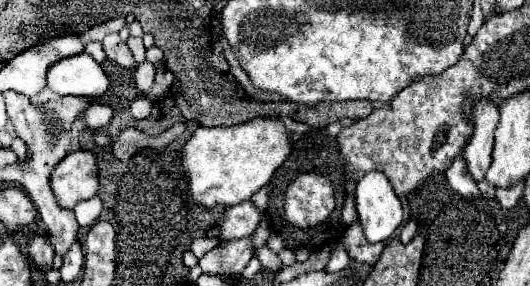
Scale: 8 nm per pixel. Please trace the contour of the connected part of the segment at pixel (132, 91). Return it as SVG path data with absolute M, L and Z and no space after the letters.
M106 60L102 66L106 72L110 72L110 86L108 86L108 92L104 92L104 98L102 96L92 98L90 100L92 104L108 104L112 108L118 108L118 106L126 106L134 102L140 96L132 70L124 70L112 60Z

